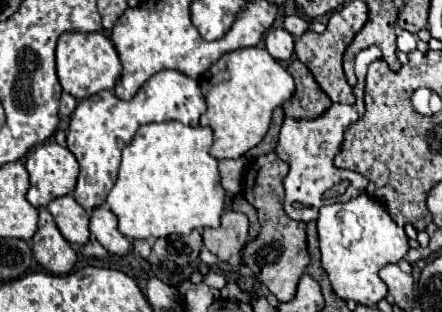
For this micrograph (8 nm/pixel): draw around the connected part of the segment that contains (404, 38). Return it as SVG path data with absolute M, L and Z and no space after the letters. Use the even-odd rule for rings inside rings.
M400 32L398 34L398 50L402 50L402 52L410 52L410 50L414 50L416 48L416 36L414 34L410 34L410 32Z

